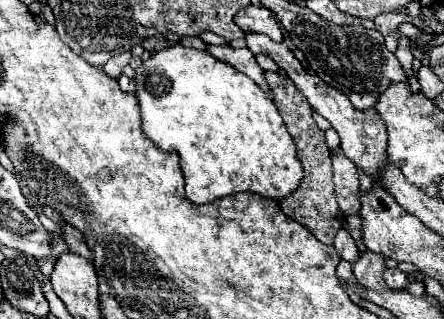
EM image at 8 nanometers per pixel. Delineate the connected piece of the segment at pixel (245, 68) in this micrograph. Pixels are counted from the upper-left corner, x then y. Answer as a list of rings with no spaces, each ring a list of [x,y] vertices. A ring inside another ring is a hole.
[[[208,45],[208,53],[222,59],[222,61],[226,61],[226,63],[230,63],[230,65],[234,65],[238,71],[246,73],[250,79],[254,79],[270,95],[268,87],[266,87],[266,81],[264,81],[264,71],[258,65],[254,53],[248,51],[248,47],[234,49],[230,45]]]

